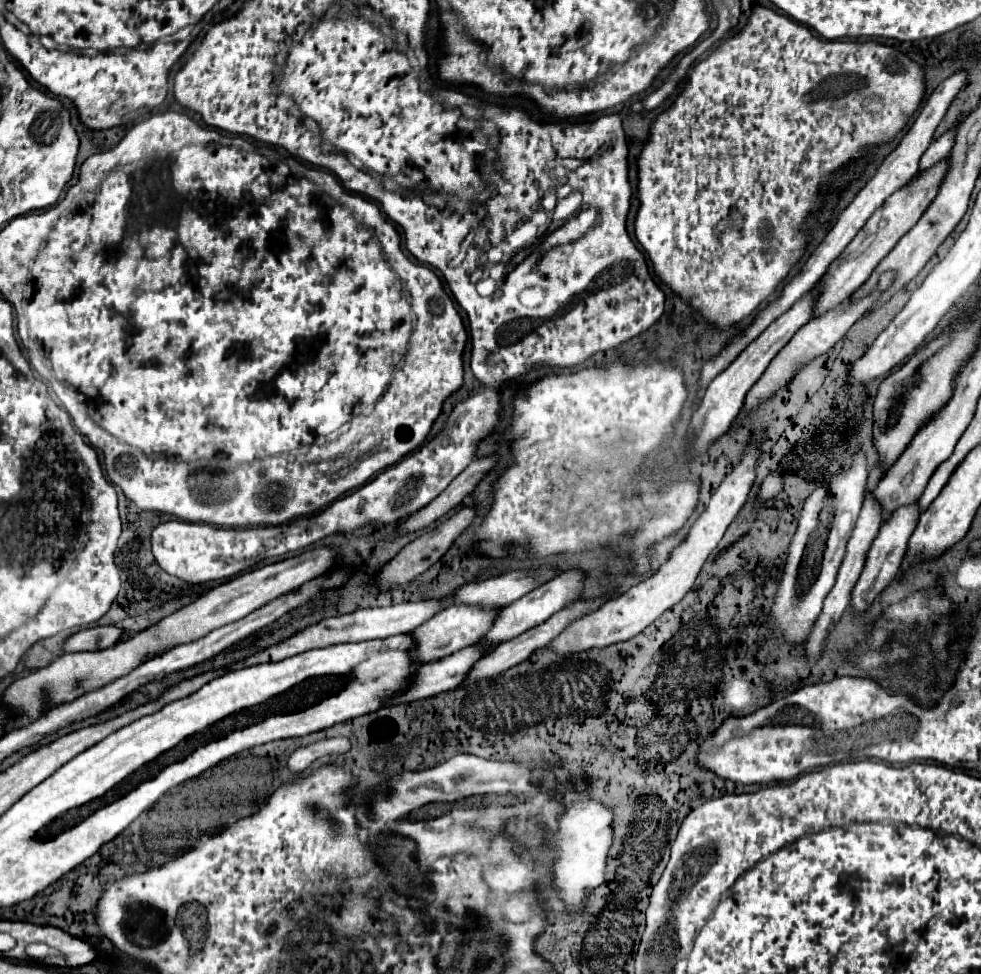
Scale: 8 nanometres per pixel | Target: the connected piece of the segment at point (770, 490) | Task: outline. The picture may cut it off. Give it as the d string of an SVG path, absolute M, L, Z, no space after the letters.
M770 474L770 476L764 480L764 484L762 484L762 488L760 488L758 498L760 498L760 500L772 498L774 494L778 494L778 490L782 490L782 478L780 478L780 476Z

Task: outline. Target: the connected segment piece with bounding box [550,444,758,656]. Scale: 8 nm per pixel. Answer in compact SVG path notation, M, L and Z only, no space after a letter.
M752 444L746 450L742 462L734 468L732 474L728 474L722 480L718 490L712 494L706 510L694 522L694 526L690 528L690 532L682 540L682 544L678 544L672 550L670 558L650 578L646 578L640 584L632 586L622 596L608 600L600 610L596 610L596 612L588 614L586 618L574 622L572 626L568 626L568 630L564 630L550 644L550 648L554 648L560 656L566 656L566 654L582 652L582 650L588 650L588 648L604 648L604 646L610 646L610 644L616 644L616 642L630 640L636 634L640 634L648 624L652 624L662 612L666 612L674 604L678 604L686 596L686 592L692 588L692 584L694 584L702 564L706 562L708 554L718 546L718 542L722 540L726 528L736 518L736 514L742 508L742 504L746 502L750 486L754 482L754 470L752 468L754 468L756 456L758 456L758 446Z

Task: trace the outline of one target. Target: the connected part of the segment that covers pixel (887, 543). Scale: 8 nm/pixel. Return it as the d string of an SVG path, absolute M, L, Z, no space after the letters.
M918 502L896 508L896 510L884 520L882 530L880 530L878 538L874 540L874 546L870 548L870 554L868 554L868 558L866 558L866 570L862 572L862 578L856 582L856 586L854 586L854 590L852 590L852 600L850 600L850 604L856 608L856 614L862 614L862 612L872 604L872 600L876 598L876 594L880 594L880 592L892 582L892 578L898 574L900 564L902 564L902 560L904 560L904 554L906 554L906 550L908 550L908 540L910 540L912 532L916 530L918 520L920 520L920 506L918 506Z

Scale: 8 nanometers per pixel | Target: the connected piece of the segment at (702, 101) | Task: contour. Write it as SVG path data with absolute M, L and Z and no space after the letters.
M754 8L748 26L734 38L724 40L720 48L706 60L698 62L690 72L682 94L672 108L662 112L650 130L650 140L638 158L638 194L640 210L636 214L636 238L650 254L656 274L696 310L704 310L704 316L718 330L728 330L734 322L742 320L768 298L778 282L790 272L806 248L806 236L800 232L804 218L818 208L818 188L826 184L830 172L842 168L848 160L860 158L862 148L868 144L880 144L892 140L918 108L924 94L924 72L902 52L882 46L878 42L840 42L820 40L804 24L794 22L788 16L772 12L768 8Z

